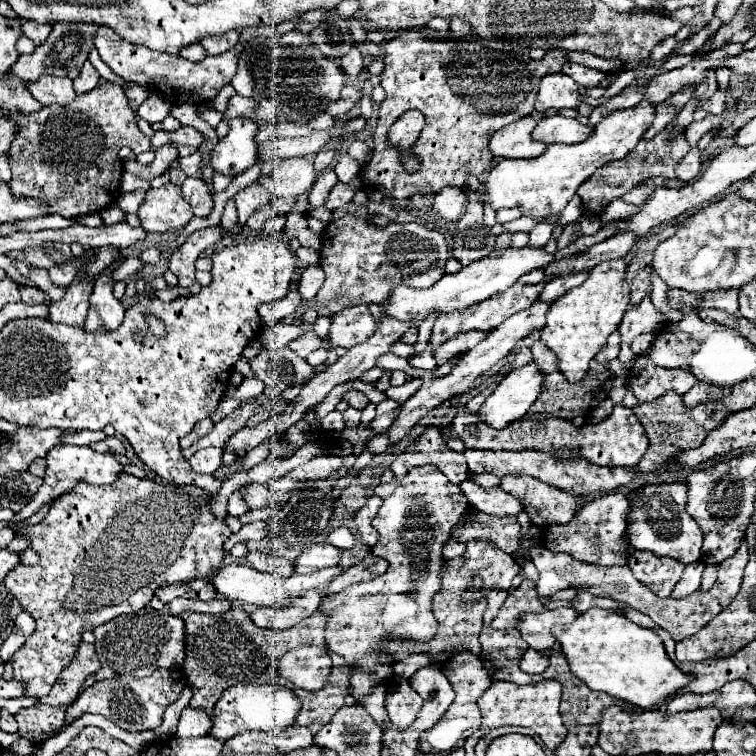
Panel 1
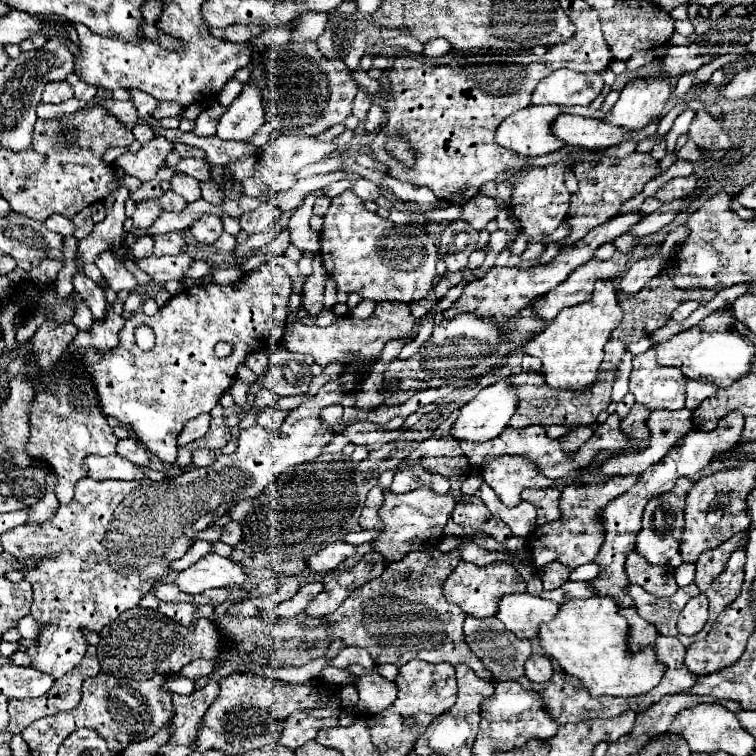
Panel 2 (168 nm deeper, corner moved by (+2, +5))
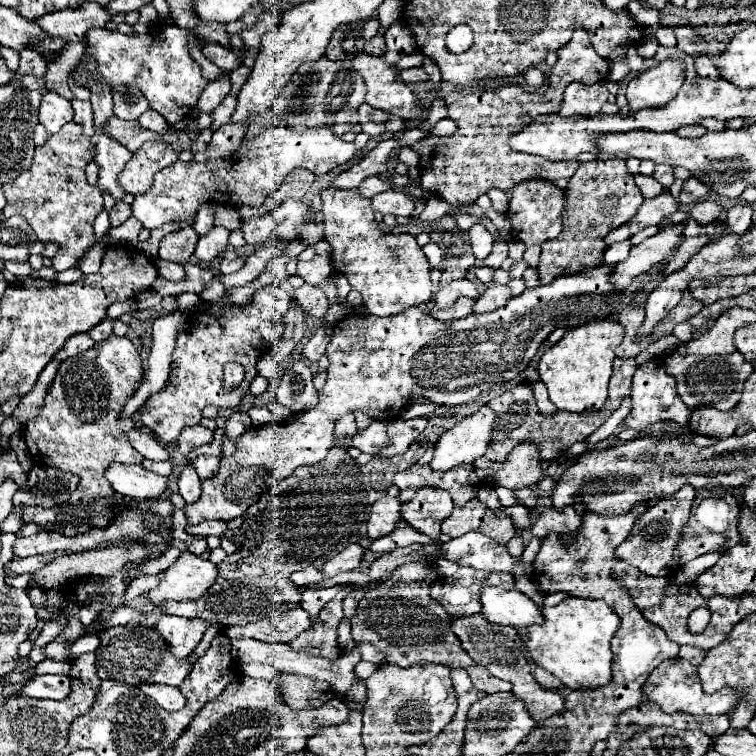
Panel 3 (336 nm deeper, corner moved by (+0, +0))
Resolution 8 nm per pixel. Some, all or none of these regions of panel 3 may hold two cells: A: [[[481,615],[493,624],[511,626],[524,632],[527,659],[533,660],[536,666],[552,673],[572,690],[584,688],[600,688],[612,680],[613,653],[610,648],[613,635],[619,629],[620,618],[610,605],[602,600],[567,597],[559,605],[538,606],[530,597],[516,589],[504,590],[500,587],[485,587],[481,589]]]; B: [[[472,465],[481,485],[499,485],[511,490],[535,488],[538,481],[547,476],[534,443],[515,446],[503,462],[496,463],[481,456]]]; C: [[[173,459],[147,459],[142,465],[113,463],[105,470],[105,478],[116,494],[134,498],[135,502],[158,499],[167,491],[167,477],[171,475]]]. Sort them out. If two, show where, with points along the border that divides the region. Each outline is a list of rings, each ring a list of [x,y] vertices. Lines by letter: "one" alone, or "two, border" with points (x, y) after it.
A: two, border (540, 606), (540, 614), (544, 621), (542, 623), (530, 624), (523, 631)
B: one
C: two, border (141, 466), (154, 472), (166, 477)

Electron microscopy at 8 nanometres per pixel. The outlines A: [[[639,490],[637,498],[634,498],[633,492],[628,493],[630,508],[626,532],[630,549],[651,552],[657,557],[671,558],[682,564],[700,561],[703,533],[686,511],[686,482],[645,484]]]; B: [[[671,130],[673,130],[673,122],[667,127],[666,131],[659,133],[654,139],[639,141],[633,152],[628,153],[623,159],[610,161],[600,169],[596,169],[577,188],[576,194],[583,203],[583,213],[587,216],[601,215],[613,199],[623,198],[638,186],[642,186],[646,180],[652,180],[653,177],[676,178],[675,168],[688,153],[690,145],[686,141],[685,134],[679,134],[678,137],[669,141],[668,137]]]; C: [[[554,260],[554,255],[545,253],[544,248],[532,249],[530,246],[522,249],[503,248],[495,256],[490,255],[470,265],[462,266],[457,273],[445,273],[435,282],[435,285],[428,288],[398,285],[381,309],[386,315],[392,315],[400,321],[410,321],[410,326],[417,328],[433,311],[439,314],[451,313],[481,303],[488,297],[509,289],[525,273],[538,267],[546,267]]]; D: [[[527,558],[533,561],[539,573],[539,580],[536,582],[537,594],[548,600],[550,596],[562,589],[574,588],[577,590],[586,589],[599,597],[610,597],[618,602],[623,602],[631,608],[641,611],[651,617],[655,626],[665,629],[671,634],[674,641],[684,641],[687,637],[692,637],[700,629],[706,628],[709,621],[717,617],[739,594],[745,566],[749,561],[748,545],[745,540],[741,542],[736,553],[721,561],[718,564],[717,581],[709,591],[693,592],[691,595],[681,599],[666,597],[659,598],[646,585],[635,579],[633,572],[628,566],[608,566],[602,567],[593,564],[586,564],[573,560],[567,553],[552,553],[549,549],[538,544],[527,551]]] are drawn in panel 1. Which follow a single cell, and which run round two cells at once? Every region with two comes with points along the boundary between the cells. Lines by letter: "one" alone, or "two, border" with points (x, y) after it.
A: one
B: one
C: one
D: one

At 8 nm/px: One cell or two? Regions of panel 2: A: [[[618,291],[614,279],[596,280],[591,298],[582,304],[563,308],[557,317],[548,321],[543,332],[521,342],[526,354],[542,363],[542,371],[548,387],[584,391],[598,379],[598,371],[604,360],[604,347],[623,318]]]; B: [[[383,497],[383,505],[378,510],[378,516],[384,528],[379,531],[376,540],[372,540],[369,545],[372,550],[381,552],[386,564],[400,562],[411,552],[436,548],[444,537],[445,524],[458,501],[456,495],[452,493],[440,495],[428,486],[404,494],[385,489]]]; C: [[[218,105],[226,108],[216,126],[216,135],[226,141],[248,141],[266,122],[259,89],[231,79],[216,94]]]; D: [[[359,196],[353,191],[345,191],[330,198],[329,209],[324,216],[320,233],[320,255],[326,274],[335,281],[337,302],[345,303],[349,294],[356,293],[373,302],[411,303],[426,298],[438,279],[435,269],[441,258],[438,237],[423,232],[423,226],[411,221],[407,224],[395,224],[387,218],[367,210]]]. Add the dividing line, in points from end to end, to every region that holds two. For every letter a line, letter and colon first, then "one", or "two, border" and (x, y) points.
A: one
B: one
C: two, border (244, 84), (238, 96), (227, 108)
D: one

